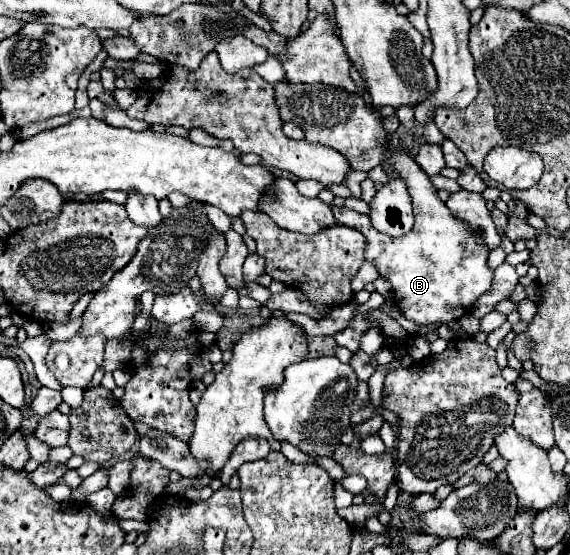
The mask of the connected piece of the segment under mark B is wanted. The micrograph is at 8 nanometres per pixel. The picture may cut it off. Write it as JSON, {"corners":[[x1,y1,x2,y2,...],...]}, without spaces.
{"corners":[[403,147,393,149,387,163,409,187,415,213,415,225,409,235,391,237,379,233,373,229,367,215,347,207,333,207,333,215,337,223,363,233,367,241,365,259,377,267,379,277,393,285,395,303,409,321,417,327,457,321,471,311,483,293,491,289,493,271,487,267,489,249,479,237,469,233,469,227,463,221,451,217,449,209,437,195,438,190]]}

